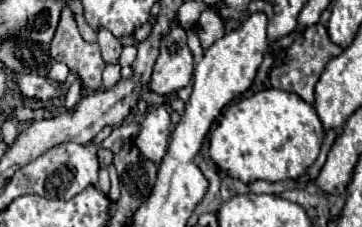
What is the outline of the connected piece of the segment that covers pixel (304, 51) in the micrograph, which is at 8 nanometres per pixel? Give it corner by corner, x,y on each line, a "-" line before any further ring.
321,23
311,25
311,27
307,27
307,29
291,43
291,47
285,51
285,57
283,57
277,65
271,67
271,71
269,71
271,87
297,93
303,101
313,103
313,89
315,89
315,83
319,81
319,75
323,73
325,65
327,65
333,57
337,57
339,53
341,53
341,47
337,47
335,43
329,41
327,29
325,29

